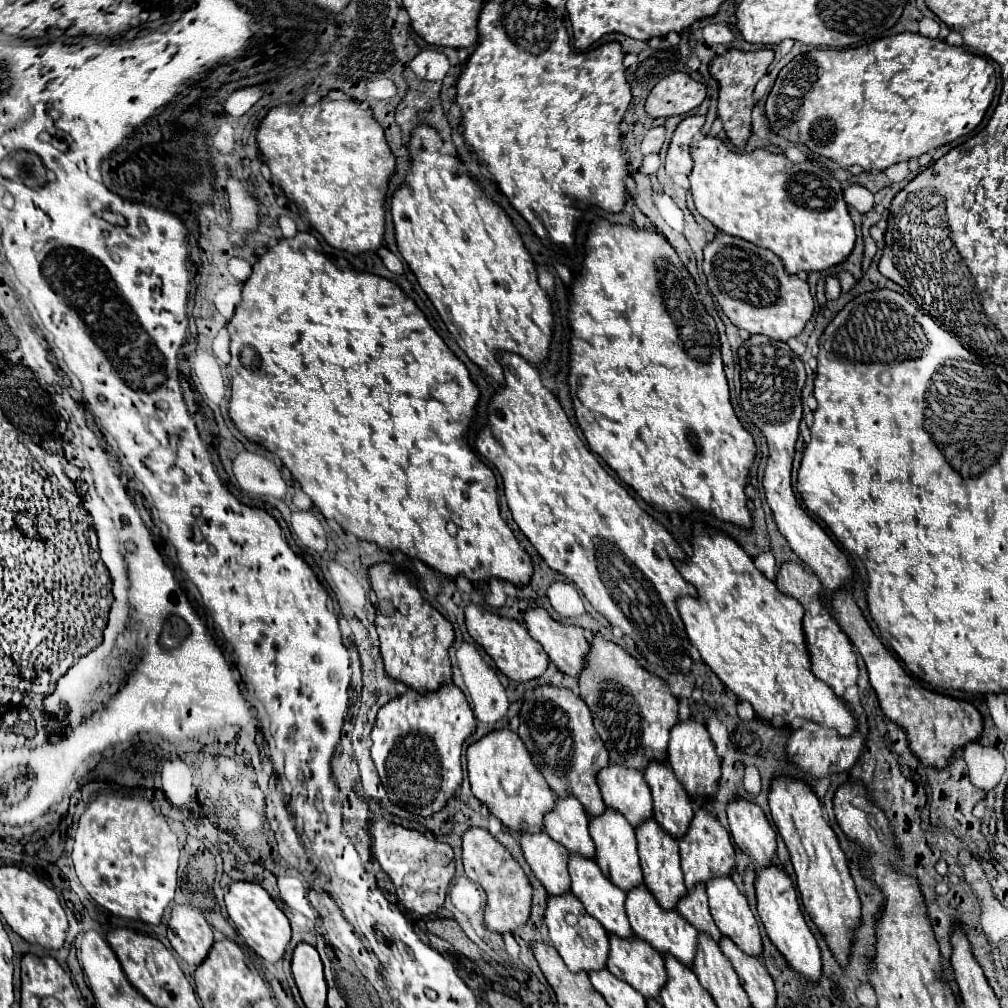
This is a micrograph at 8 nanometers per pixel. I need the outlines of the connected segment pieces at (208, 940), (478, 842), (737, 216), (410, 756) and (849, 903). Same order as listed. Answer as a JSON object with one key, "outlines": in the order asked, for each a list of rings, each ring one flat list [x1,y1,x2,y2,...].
{"outlines":[[[173,906,167,926,171,948,191,966,199,966,213,946,213,930,205,916,189,906]],[[469,828,463,834,463,866,465,874,479,882,487,894,483,926,489,932,513,934,531,916,531,884,523,868,513,860,513,856,483,828]],[[699,136,691,144,691,158,693,170,689,182,697,212,721,232,775,252,787,274,823,272,841,264,851,254,855,246,855,226,847,212,841,184,813,162,793,164,787,156,761,148,753,154,737,154,731,152,723,140,711,136]],[[445,684,437,692,429,692,429,694,419,694,415,690,409,690,407,694,387,702,379,710,371,732,371,740,373,740,371,758,381,778,381,784,387,788,389,800,421,818,431,818,435,812,443,810,449,798,455,796,463,780,461,750,465,740,473,732,475,732,475,716,469,708,465,694,455,684]],[[777,776,771,794,769,808,773,822,789,850,791,864,797,876,797,890,801,894,801,902,815,922,815,926,825,936,825,942,833,954,833,958,845,966,851,954,851,942,855,938,855,928,861,922,861,902,855,892,853,878,847,868,847,860,843,850,839,848,837,836,831,826,823,820,823,808,811,788,799,780]]]}

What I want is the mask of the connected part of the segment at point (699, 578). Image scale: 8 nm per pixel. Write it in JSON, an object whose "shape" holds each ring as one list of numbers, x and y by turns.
{"shape":[[695,524,693,532,693,556,687,562,679,562,679,570,685,580,697,588,699,598,679,598,677,608,685,622,687,636,699,650,703,662,741,702,749,702,755,714,765,722,781,716,785,726,791,728,795,718,805,718,821,724,823,728,833,728,841,736,851,736,857,728,855,716,845,706,845,702,811,672,811,660,803,632,803,606,795,598,781,594,777,586,755,568,753,560,733,538,725,536,723,532,707,530,703,524]]}

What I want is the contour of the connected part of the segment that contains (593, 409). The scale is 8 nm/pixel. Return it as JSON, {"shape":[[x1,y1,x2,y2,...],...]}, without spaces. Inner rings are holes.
{"shape":[[599,220,599,222,595,222,595,224,593,224,593,226,591,226,591,230,589,230,589,236,587,236,587,256,585,256,585,268,583,268,583,272,581,272,581,276,577,276,577,278,575,278,575,280,573,280,573,286,571,286,571,290,569,290,569,294,571,294,571,298,569,298,569,300,571,300,571,304,569,304,569,322,571,322,571,330,573,330,573,338,571,338,571,374,569,374,569,388,571,388,571,396,573,396,573,406,575,406,575,414,577,414,577,420,579,420,579,424,581,424,581,428,583,428,583,434,585,434,585,438,587,438,587,442,589,442,589,448,591,448,591,450,593,450,593,452,595,452,595,454,599,454,599,456,601,456,601,458,603,458,603,460,605,460,605,462,607,462,607,466,609,466,609,468,611,468,611,470,615,470,615,472,617,472,617,476,619,476,619,478,621,478,621,480,623,480,623,482,625,482,625,484,627,484,627,486,631,486,631,488,633,488,633,490,635,490,635,492,637,492,637,494,639,494,639,496,641,496,641,498,643,498,643,500,645,500,645,502,647,502,647,504,649,504,649,506,653,506,653,508,655,508,655,510,659,510,659,512,677,512,677,514,691,514,691,512,693,512,693,510,699,510,699,512,709,512,709,514,713,514,713,516,715,516,715,518,717,518,717,520,721,520,721,522,731,522,731,524,735,524,735,526,739,526,739,528,745,528,745,530,751,530,751,514,749,514,749,510,747,510,747,496,745,496,745,486,747,486,747,476,749,476,749,470,751,470,751,464,753,464,753,460,755,460,755,454,757,454,757,448,755,448,755,440,753,440,753,436,751,436,751,434,749,434,749,432,747,432,747,430,745,430,745,428,743,428,743,426,741,426,741,422,739,422,739,420,737,420,737,416,735,416,735,412,733,412,733,406,731,406,731,400,729,400,729,386,727,386,727,378,725,378,725,372,723,372,723,360,721,360,721,350,719,350,719,336,717,336,717,328,715,328,715,320,713,320,713,318,711,318,711,316,709,316,709,314,707,314,707,312,705,312,705,308,703,308,703,304,701,304,701,300,699,300,699,296,697,296,697,288,695,288,695,282,693,282,693,280,691,280,691,276,689,276,689,272,687,272,687,270,685,270,685,268,683,268,683,264,681,264,681,260,679,260,679,256,677,256,677,254,675,254,675,250,673,250,673,246,671,246,671,244,669,244,669,242,667,242,667,240,665,240,665,236,661,236,661,234,659,234,659,232,647,232,647,230,641,230,641,228,627,228,627,226,613,226,613,224,609,224,609,222,607,222,607,220],[661,268,663,268,663,270,665,270,665,272,667,272,667,274,669,274,669,272,671,272,671,274,673,274,673,276,671,276,671,278,673,278,673,280,669,280,669,282,675,282,675,280,679,280,679,294,681,294,681,292,683,292,683,300,685,300,685,292,687,292,687,290,689,290,689,296,687,296,687,298,689,298,689,312,687,312,687,310,685,310,685,308,679,308,679,306,677,306,677,320,673,320,673,316,671,316,671,314,669,314,669,311,668,311,668,310,667,310,667,304,669,304,669,308,675,308,675,300,673,300,673,298,675,298,675,290,665,290,665,302,663,302,663,290,661,290]]}

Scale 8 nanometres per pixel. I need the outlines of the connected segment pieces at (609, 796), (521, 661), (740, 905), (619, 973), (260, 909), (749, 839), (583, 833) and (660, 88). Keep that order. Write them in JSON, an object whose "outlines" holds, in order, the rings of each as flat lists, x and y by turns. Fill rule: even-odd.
{"outlines":[[[611,764,599,772,597,784,605,806,621,812,633,828,653,816,651,792,641,772]],[[469,604,465,608,465,618,467,618,467,632,471,634,471,638,493,658,495,666,509,680,529,682,529,680,541,678,545,674,545,670,549,666,549,658,543,652,543,648,539,648,539,644,535,644,535,640,531,640,525,626,521,626,515,620,505,620,501,616,495,616,491,610,481,608,477,604]],[[731,878,727,880,711,880,705,884,709,896,711,916,721,930,723,936,731,938,739,950,749,956,761,956,763,944,757,920,749,910,747,898,737,890]],[[609,936,609,942,611,950,607,970,615,978,631,984,647,1000,659,998,661,988,667,984,663,956,651,950,651,946,637,936,631,936,631,940,617,940,615,936]],[[233,882,225,894,225,906,237,932,245,938,247,946,255,950,263,960,275,964,283,958,285,948,291,940,291,926,287,916,277,908,273,898,253,882]],[[733,800,727,806,727,818,733,842,737,848,755,860,757,870,773,864,775,858,775,832,765,818,765,812,747,800]],[[575,796,557,800,555,812,545,816,545,832,571,854,579,854,589,860,595,858,595,846,589,836,589,820]],[[685,72,665,76,647,96,645,112,651,118,671,118,695,110,705,100,705,86]]]}

